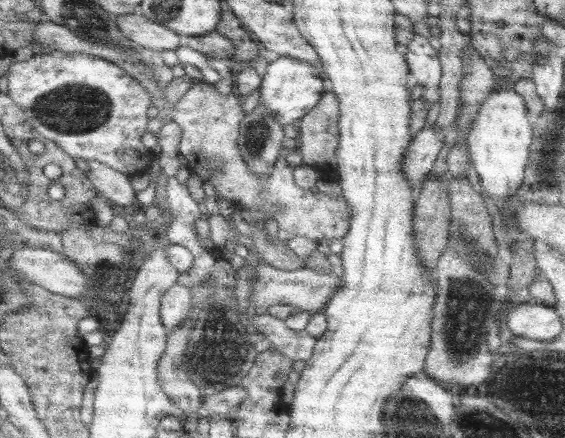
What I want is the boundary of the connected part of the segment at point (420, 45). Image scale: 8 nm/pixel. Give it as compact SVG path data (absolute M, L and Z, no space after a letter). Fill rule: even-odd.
M414 33L407 45L405 54L407 67L410 71L411 81L423 87L425 103L432 106L440 102L439 82L442 76L438 51L429 44L429 39Z

